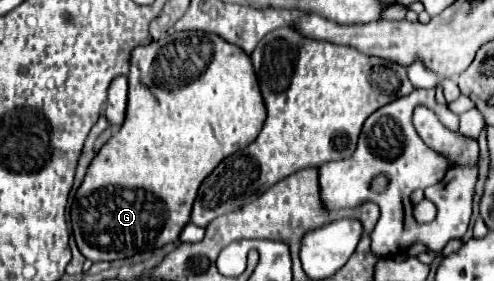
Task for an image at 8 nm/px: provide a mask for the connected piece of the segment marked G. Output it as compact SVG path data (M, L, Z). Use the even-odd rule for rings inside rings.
M181 31L181 33L173 33L167 35L159 41L153 41L149 45L137 47L131 55L131 73L129 73L129 105L127 105L127 117L123 127L107 141L107 145L95 155L85 181L81 183L81 187L77 189L75 201L71 205L71 223L73 223L73 235L77 241L79 251L91 259L91 261L117 261L117 259L125 259L125 257L133 257L137 253L145 253L145 251L153 251L159 249L167 243L173 243L179 239L181 229L189 223L191 219L191 209L193 209L193 201L195 195L199 191L199 185L203 183L203 179L229 155L233 155L235 151L247 147L249 143L253 143L259 135L259 131L263 129L263 123L267 119L267 109L259 91L259 81L255 75L255 69L251 67L251 57L241 49L235 47L233 43L227 43L223 37L215 35L215 33L203 33L203 31Z

